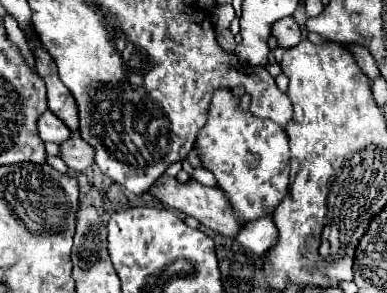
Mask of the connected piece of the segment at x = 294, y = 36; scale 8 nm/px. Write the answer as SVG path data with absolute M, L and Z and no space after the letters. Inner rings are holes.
M285 17L273 23L271 35L277 39L277 45L283 49L291 49L301 41L301 29L293 17Z

